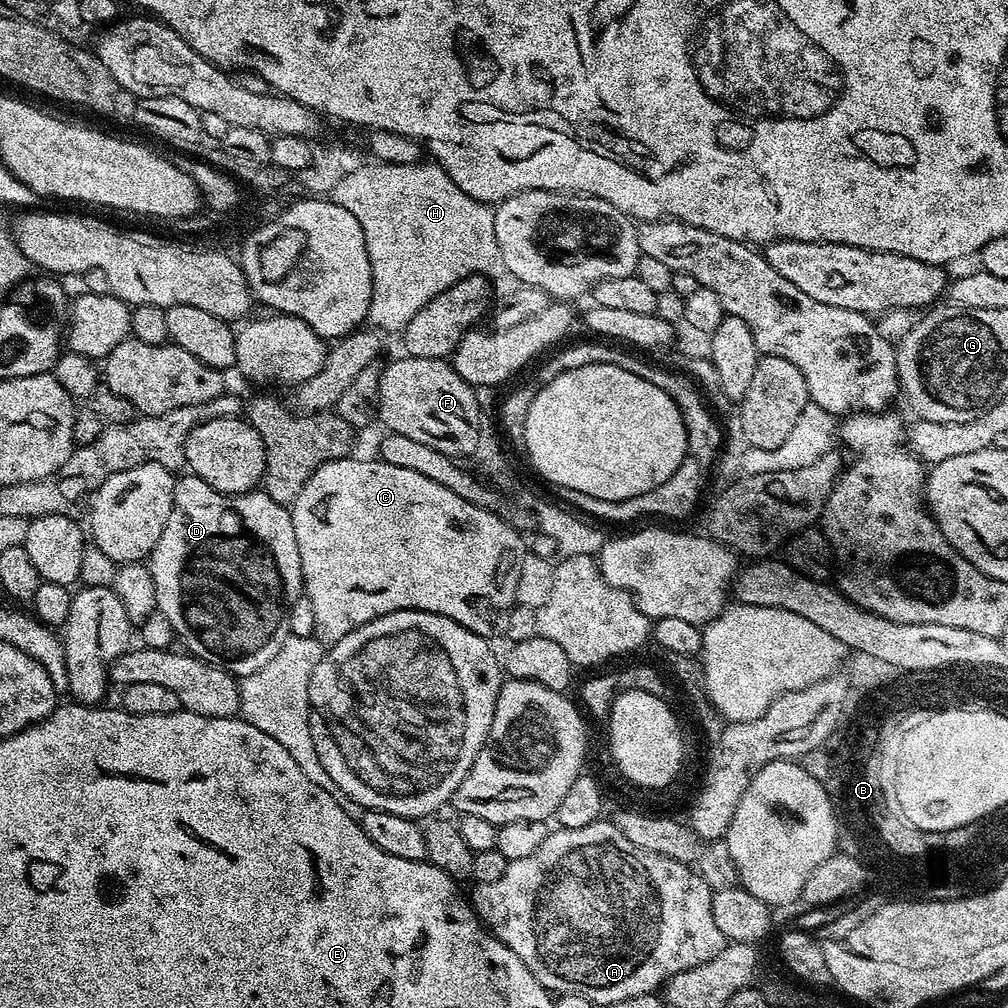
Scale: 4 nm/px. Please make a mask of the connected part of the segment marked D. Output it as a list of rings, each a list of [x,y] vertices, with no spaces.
[[[187,475],[176,480],[166,530],[162,530],[162,538],[147,561],[154,578],[156,607],[170,618],[179,643],[184,643],[191,655],[243,678],[262,670],[278,654],[290,635],[290,606],[304,590],[292,513],[262,490],[229,494],[214,490],[201,476]]]

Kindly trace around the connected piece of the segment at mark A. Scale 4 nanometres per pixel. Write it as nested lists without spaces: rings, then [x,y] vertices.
[[[601,818],[590,826],[581,828],[557,827],[549,831],[546,842],[534,850],[534,854],[526,858],[508,861],[506,874],[498,878],[498,882],[481,884],[473,887],[470,903],[476,909],[479,917],[484,922],[484,927],[496,936],[506,947],[514,950],[518,958],[534,974],[534,978],[547,988],[549,993],[577,992],[586,998],[590,998],[593,1005],[606,1006],[610,1002],[622,1002],[622,998],[634,998],[634,994],[646,994],[663,989],[668,979],[682,970],[690,970],[690,966],[702,966],[702,962],[710,962],[718,950],[725,946],[722,930],[718,930],[718,922],[714,922],[714,910],[712,909],[712,893],[714,889],[707,884],[702,877],[692,871],[681,860],[659,856],[646,850],[638,850],[622,830],[618,830],[611,819]]]

